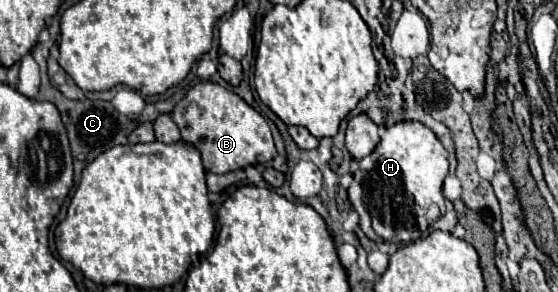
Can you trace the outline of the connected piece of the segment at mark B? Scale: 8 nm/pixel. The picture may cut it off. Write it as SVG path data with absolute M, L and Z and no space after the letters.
M197 83L189 95L175 105L171 117L181 131L181 139L201 153L203 165L211 173L221 175L247 165L267 163L277 155L267 121L239 95L217 83Z

